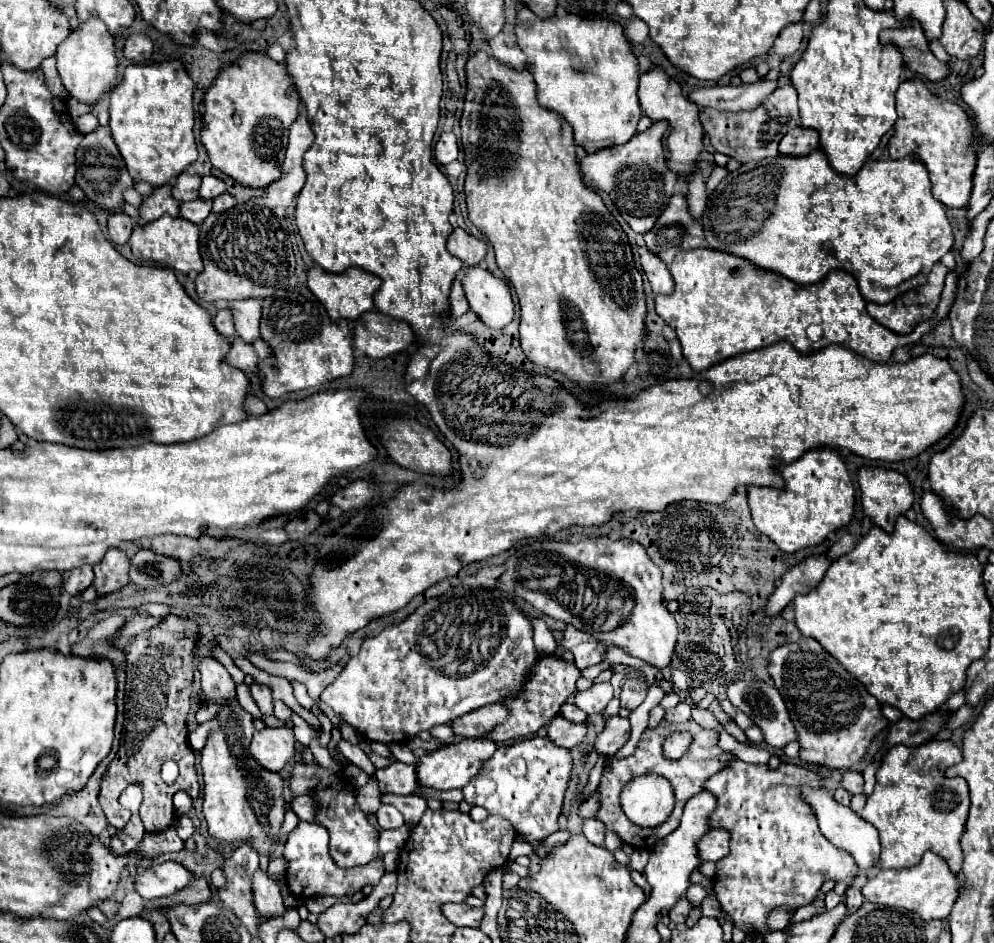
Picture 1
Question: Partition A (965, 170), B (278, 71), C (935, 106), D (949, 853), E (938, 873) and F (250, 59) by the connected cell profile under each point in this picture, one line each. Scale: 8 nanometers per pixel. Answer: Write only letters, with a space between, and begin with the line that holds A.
A C
B F
D
E

